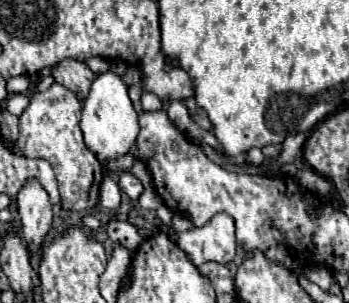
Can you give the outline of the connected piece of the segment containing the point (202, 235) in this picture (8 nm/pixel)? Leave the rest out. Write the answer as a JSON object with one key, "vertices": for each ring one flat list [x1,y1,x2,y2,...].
{"vertices":[[216,214,206,226,190,228,178,236,178,246,194,266,204,262,232,262,236,254,234,220,228,214]]}

